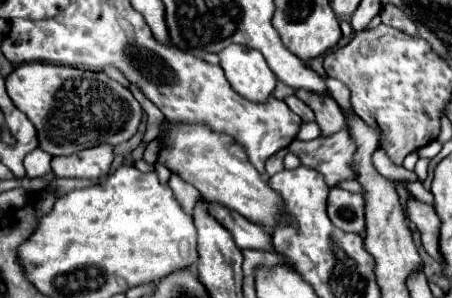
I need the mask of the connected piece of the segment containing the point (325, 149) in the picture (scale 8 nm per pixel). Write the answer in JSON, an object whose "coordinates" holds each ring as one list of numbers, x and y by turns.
{"coordinates":[[342,130,332,138,316,138,310,142,294,140,288,146,288,152,292,150,292,154,300,158,302,166,318,170,326,184,334,188,340,180,356,178,356,174,352,174,352,148,348,132]]}

